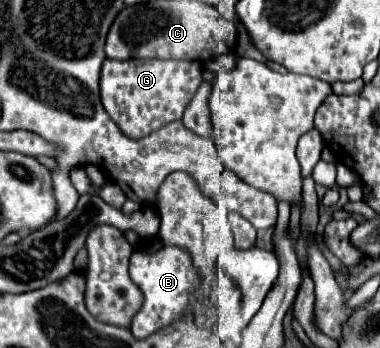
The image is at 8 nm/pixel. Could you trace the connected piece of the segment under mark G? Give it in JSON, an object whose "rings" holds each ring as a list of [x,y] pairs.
{"rings":[[[105,60],[101,68],[101,102],[113,122],[127,132],[129,138],[143,138],[157,128],[181,120],[191,96],[203,82],[203,66],[195,60]]]}

